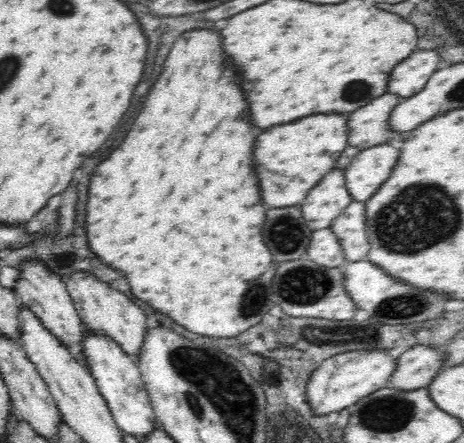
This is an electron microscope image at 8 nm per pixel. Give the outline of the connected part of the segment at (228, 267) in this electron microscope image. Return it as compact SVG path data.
M219 25L195 26L189 30L183 30L175 44L171 46L165 70L151 88L147 102L143 104L139 116L131 124L131 130L123 144L105 160L101 162L91 178L89 188L89 202L87 202L87 232L91 238L91 247L105 262L113 264L115 268L121 268L131 282L133 294L137 294L141 300L147 300L167 316L171 316L177 324L185 326L187 330L193 330L197 334L205 336L235 336L249 327L255 325L276 303L273 292L274 278L277 272L277 262L274 254L267 248L263 240L263 232L247 232L247 230L261 230L267 220L267 208L261 198L261 182L257 174L257 162L255 162L255 144L259 136L259 128L253 124L251 104L245 96L245 80L239 78L239 70L231 58L231 54L223 48L223 35Z

